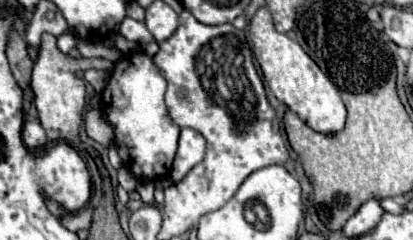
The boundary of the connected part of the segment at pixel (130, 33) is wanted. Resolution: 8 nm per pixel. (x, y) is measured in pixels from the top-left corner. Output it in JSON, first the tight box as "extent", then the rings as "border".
{"extent":[120,18,154,44],"border":[[[124,18],[122,24],[120,24],[120,34],[130,40],[130,42],[138,42],[138,44],[148,44],[148,42],[154,42],[154,36],[148,32],[146,24],[144,22],[138,22],[134,18]]]}

